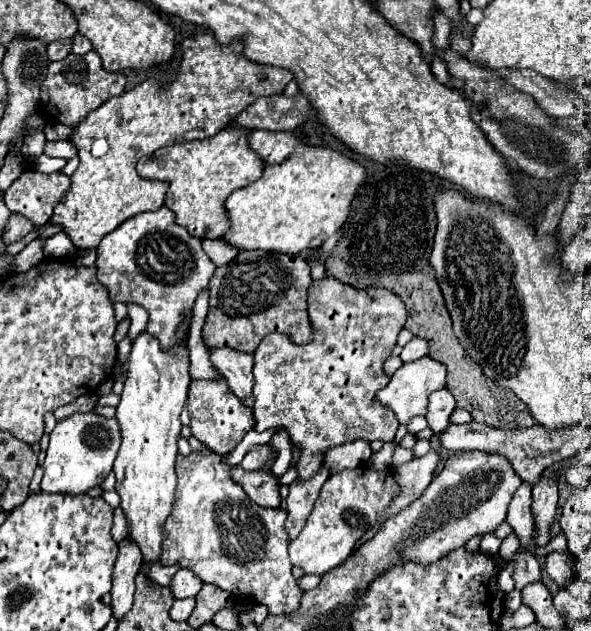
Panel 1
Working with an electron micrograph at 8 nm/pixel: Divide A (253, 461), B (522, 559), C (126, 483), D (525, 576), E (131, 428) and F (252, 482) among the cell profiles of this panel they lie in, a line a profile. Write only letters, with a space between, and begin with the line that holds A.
A
B D
C E
F

